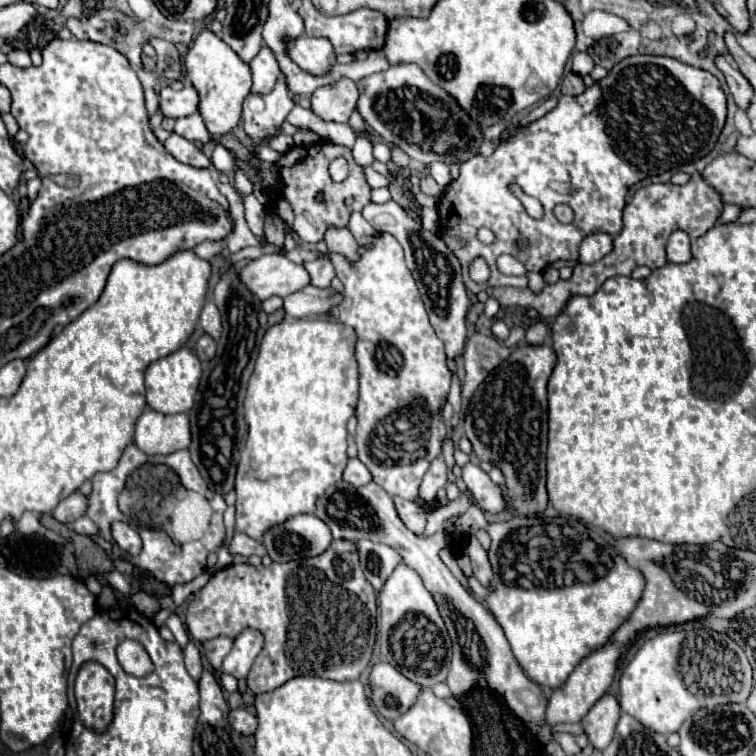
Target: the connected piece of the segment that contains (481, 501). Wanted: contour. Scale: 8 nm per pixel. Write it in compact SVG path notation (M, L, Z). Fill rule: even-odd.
M468 462L464 468L462 468L462 480L464 484L468 486L468 490L474 494L476 498L476 504L490 512L490 514L496 514L500 510L504 510L506 506L506 498L502 494L502 490L488 478L486 472L482 472L478 466L474 466L472 462Z

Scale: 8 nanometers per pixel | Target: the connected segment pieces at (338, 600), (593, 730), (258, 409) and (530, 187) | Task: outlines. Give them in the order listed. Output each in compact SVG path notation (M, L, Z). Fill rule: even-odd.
M332 540L332 544L328 546L326 552L322 552L320 556L316 558L304 558L304 560L292 560L292 562L286 562L286 564L278 564L278 562L272 562L270 566L250 566L250 564L232 564L224 570L220 570L218 574L214 574L208 584L204 588L200 588L190 606L188 606L188 614L186 614L186 626L188 626L188 632L192 636L194 642L206 642L210 638L216 638L216 636L230 636L230 638L236 638L242 630L246 628L252 628L252 630L258 630L262 632L264 636L264 648L262 652L258 654L258 658L254 660L252 664L252 670L248 674L248 688L254 692L254 694L264 694L264 692L270 692L278 686L282 686L284 682L288 682L290 678L294 676L320 676L320 678L330 678L330 680L356 680L364 668L368 666L370 662L370 656L372 656L372 650L374 650L374 638L376 638L376 594L374 594L374 588L370 586L370 582L366 582L364 574L362 574L362 568L360 568L360 562L358 562L358 550L356 550L356 544L350 542L350 540Z
M604 694L582 718L582 726L590 738L590 744L596 750L604 750L610 744L618 718L620 718L620 702L612 694Z
M282 320L280 324L274 324L266 330L264 340L260 344L260 354L256 360L254 374L248 382L248 392L244 400L244 420L248 424L248 438L246 446L242 450L242 458L238 464L238 474L236 474L236 530L242 530L244 534L250 534L250 538L260 540L262 534L278 524L286 522L286 518L292 518L294 514L304 514L304 512L314 512L316 500L326 492L328 486L336 484L342 480L342 472L346 468L348 456L346 456L346 424L350 416L354 414L356 402L358 402L358 364L354 356L356 348L356 334L350 326L344 326L340 322L330 322L330 320Z
M630 56L618 62L598 84L588 87L584 94L578 96L561 95L558 98L558 106L552 112L532 122L530 126L516 130L514 136L500 142L492 156L476 156L464 162L460 166L460 176L448 184L438 206L440 226L442 230L446 230L446 244L450 246L450 250L454 250L454 254L458 254L458 260L462 262L464 282L470 292L478 294L488 286L528 286L526 276L504 276L498 272L496 258L500 254L516 256L528 272L542 272L546 264L556 260L576 262L578 246L588 234L604 232L616 236L622 230L622 210L626 204L628 188L646 176L676 170L678 166L696 162L708 152L712 152L726 122L726 94L718 78L706 70L682 64L674 58ZM598 84L602 86L602 102ZM510 182L518 182L528 196L534 196L542 202L542 220L534 220L526 214L522 202L508 190ZM556 204L568 204L574 210L574 220L570 224L560 224L556 216L552 224L552 210ZM482 226L494 232L496 238L492 244L482 244L480 240L476 240L476 232ZM518 240L524 242L526 248L520 250ZM478 256L484 258L490 268L490 280L486 284L476 284L468 276L468 268Z

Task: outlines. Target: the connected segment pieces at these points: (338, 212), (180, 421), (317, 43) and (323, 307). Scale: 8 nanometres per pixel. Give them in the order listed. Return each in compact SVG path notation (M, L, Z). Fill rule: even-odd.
M318 142L314 146L294 146L290 152L286 152L278 162L280 170L280 194L290 202L294 210L294 222L296 222L296 234L304 236L304 242L316 244L324 238L324 232L328 226L337 228L347 227L350 212L362 210L366 204L371 203L372 188L366 184L362 168L354 162L350 150L346 146L330 144L330 142ZM334 158L346 158L348 160L348 178L344 182L332 182L328 174L328 166ZM318 194L322 194L322 200L318 202ZM352 198L352 206L346 206L344 200Z
M146 410L136 422L134 444L146 454L172 454L190 446L188 414L160 414Z
M300 36L288 42L288 54L304 72L314 76L326 76L336 64L334 48L326 38Z
M306 286L284 298L284 310L292 318L308 318L328 314L342 302L342 294L328 288Z

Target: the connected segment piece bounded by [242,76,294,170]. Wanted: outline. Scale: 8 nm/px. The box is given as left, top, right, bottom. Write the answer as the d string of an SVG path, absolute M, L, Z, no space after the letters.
M280 76L274 90L268 94L248 94L244 100L242 110L242 122L246 136L254 142L252 148L252 160L250 166L254 170L260 170L260 158L258 158L258 146L266 142L268 138L276 136L280 124L286 120L290 110L294 108L292 94L288 92L288 86L284 78Z

